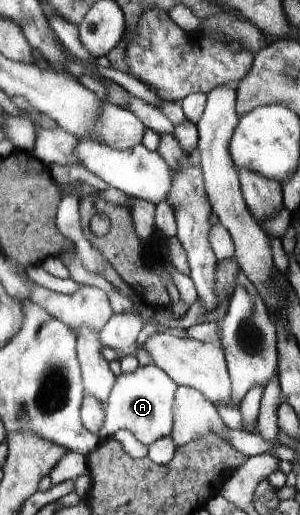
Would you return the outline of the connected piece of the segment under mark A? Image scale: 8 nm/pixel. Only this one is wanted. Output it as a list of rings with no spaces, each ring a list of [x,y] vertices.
[[[155,364],[140,365],[131,373],[118,375],[111,397],[105,405],[105,435],[112,436],[115,432],[126,429],[146,446],[160,437],[171,435],[176,413],[177,389],[179,386],[172,380],[172,377]]]

